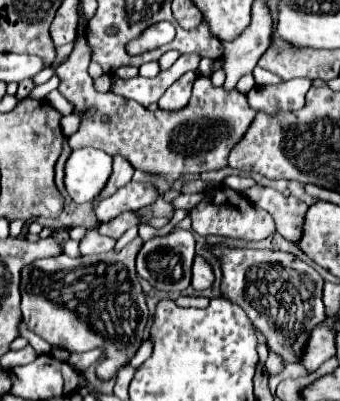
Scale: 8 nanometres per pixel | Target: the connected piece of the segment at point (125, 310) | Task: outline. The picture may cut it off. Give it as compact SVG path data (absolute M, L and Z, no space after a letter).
M141 237L133 239L121 251L107 251L105 255L89 255L89 257L69 257L65 253L49 259L39 259L33 265L25 267L21 273L21 311L23 321L43 337L53 347L63 347L71 353L83 353L91 349L101 349L103 359L97 363L97 377L107 381L117 375L121 367L125 367L141 343L145 341L147 321L149 321L149 307L145 301L145 293L141 289L137 271L135 271L135 257L145 243Z

